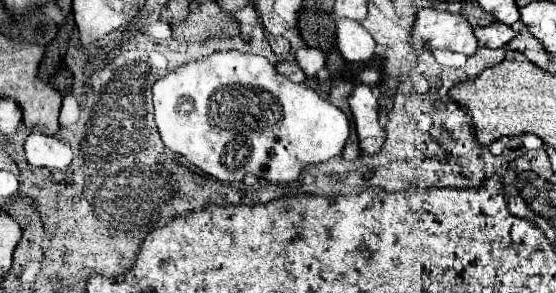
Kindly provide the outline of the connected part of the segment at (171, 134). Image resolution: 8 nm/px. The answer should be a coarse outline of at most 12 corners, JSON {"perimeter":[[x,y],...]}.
{"perimeter":[[265,57],[159,77],[161,141],[223,183],[339,155],[341,109]]}

